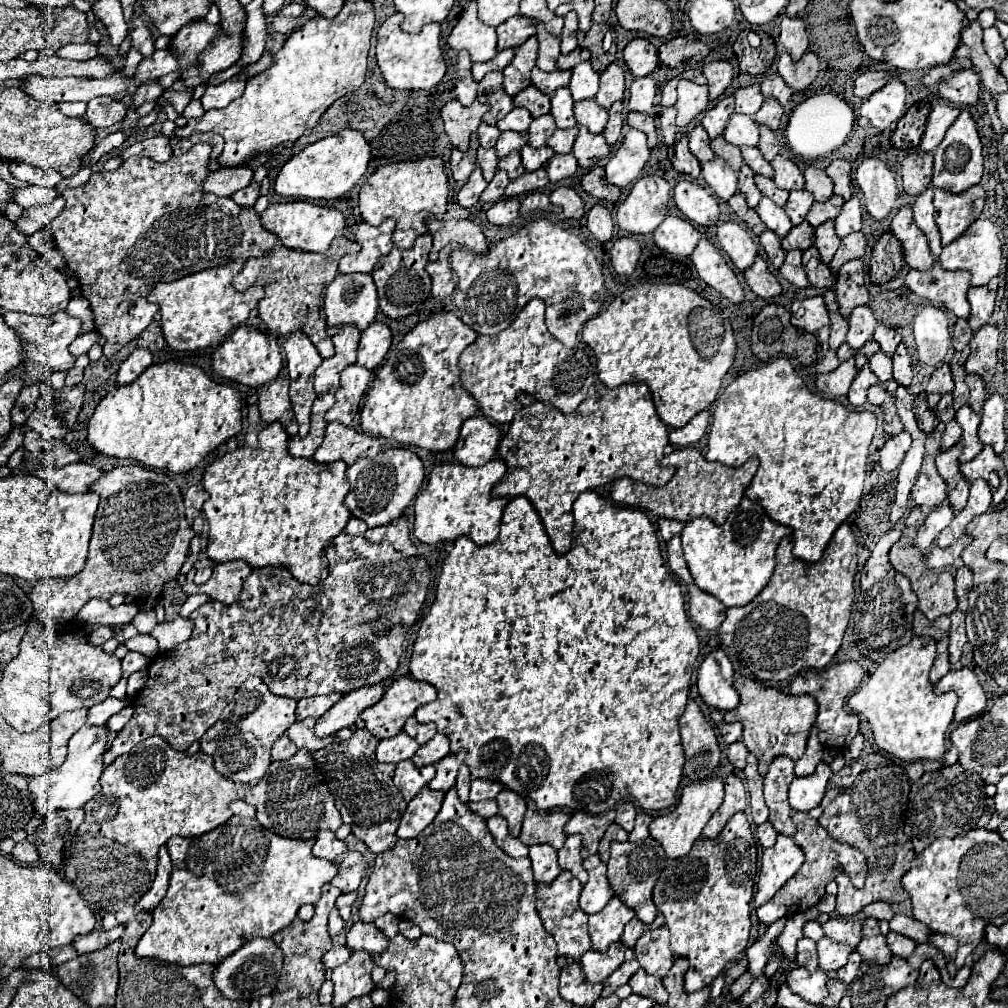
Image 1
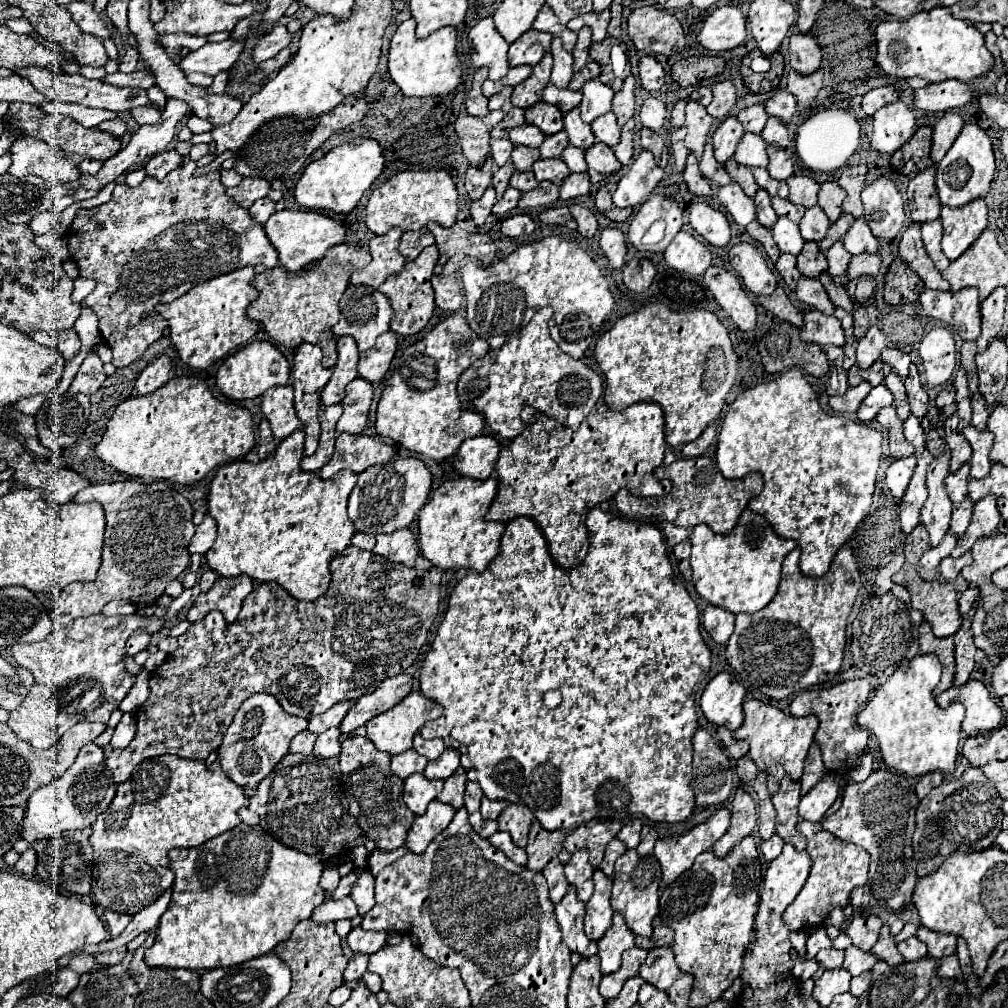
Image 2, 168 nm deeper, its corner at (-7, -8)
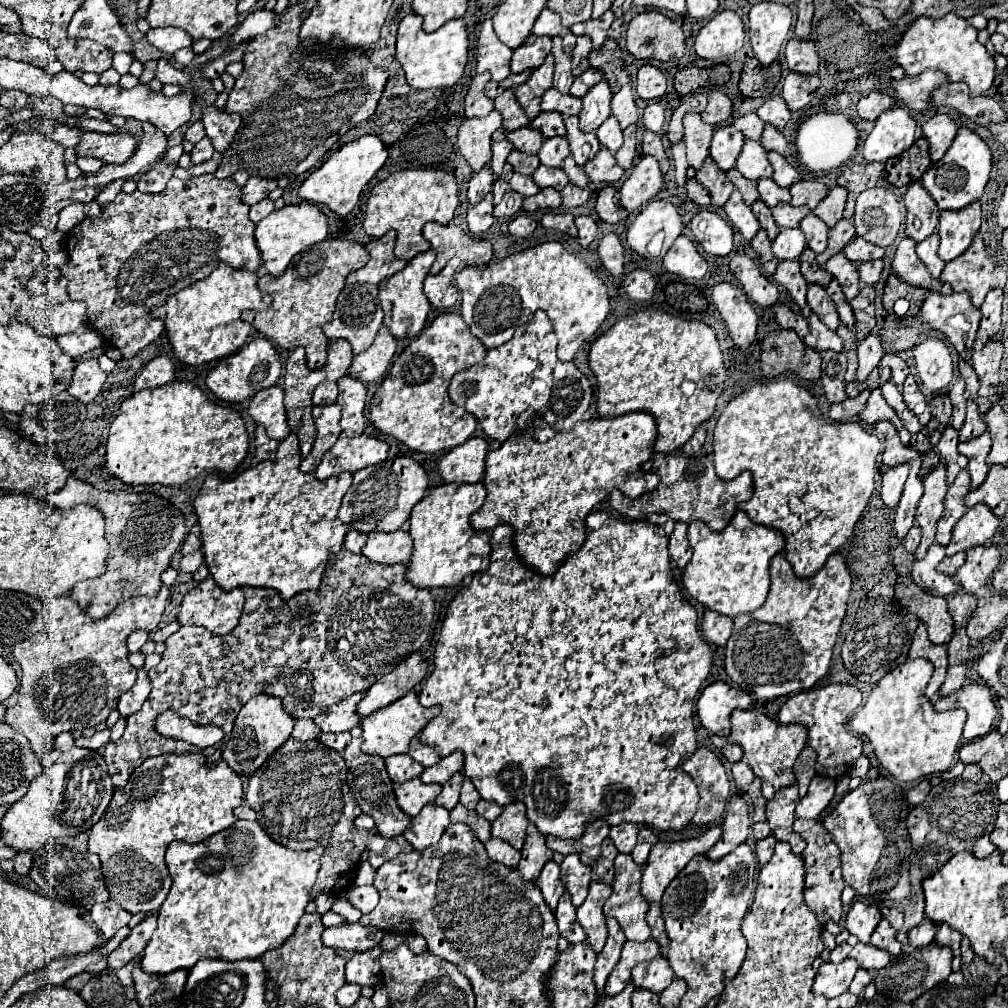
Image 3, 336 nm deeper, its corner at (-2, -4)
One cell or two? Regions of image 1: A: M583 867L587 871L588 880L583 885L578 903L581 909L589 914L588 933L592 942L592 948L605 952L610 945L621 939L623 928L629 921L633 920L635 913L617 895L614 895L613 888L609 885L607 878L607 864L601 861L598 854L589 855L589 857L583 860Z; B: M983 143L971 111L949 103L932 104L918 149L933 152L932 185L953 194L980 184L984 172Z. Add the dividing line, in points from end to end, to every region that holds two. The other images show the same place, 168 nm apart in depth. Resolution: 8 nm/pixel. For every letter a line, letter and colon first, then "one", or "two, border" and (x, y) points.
A: two, border (613, 893), (610, 899), (598, 911), (589, 915)
B: two, border (962, 109), (933, 149), (933, 152)

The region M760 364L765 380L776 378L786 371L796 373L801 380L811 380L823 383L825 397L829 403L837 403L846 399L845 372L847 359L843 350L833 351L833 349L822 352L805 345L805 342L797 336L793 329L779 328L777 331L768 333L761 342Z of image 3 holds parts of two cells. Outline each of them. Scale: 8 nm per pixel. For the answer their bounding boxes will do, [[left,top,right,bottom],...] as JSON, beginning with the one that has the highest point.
[[760,329,821,382],[819,349,847,403]]

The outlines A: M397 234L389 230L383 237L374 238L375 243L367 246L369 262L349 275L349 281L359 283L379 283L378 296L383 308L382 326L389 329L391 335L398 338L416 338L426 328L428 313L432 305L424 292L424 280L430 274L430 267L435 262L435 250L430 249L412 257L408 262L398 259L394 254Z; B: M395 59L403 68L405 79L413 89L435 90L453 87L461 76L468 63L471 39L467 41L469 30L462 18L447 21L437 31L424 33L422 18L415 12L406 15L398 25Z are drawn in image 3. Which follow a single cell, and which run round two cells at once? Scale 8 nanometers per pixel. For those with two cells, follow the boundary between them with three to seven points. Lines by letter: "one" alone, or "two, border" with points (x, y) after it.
A: two, border (407, 262), (402, 268), (379, 283)
B: one

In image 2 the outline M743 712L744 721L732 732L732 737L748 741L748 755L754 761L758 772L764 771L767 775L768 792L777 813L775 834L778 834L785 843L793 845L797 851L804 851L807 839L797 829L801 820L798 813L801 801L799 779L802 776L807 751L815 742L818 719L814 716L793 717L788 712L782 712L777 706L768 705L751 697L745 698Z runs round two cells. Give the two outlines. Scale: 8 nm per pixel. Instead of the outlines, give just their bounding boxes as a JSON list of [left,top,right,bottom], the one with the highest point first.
[[732,697,819,796],[771,777,807,851]]

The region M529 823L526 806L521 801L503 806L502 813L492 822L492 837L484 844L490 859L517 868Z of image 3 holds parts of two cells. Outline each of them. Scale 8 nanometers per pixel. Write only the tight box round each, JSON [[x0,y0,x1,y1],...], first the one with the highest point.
[[492,801,529,850],[484,836,522,868]]

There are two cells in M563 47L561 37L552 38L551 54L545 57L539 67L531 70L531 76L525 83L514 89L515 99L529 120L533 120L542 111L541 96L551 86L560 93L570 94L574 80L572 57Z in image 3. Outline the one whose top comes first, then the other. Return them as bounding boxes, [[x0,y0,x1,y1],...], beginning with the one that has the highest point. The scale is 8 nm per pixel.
[[552,37,574,94],[514,54,554,120]]

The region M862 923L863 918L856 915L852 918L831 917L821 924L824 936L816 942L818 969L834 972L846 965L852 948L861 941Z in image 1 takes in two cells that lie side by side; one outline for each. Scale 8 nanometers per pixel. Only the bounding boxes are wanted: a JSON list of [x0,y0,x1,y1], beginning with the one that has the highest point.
[[821,915,863,948],[816,936,852,972]]

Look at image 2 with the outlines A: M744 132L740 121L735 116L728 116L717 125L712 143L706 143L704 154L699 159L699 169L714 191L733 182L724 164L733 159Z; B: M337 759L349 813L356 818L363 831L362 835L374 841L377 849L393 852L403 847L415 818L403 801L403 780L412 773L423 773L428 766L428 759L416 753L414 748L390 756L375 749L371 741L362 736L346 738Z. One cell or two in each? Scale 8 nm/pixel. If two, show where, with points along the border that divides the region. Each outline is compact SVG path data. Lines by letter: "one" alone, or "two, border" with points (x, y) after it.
A: two, border (712, 143), (714, 157), (723, 165)
B: two, border (391, 756), (390, 770), (396, 776), (403, 779)

